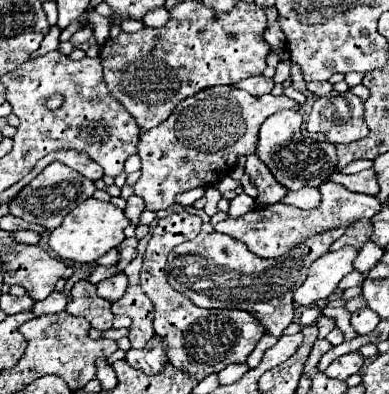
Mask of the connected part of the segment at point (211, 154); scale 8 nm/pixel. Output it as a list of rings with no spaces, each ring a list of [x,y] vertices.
[[[217,85],[187,97],[169,119],[141,133],[137,155],[143,167],[139,181],[133,185],[135,195],[145,199],[147,209],[159,211],[171,207],[175,197],[189,189],[221,181],[231,173],[239,155],[255,153],[261,123],[281,109],[299,109],[299,105],[285,95],[253,97],[233,85]]]

